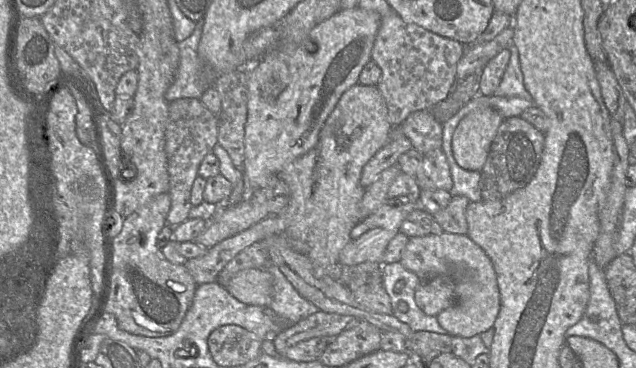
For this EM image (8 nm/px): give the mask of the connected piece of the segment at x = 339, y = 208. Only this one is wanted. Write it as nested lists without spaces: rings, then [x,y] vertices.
[[[357,83],[340,97],[316,146],[279,174],[291,194],[284,213],[286,236],[308,243],[306,256],[316,268],[346,286],[364,307],[384,315],[392,314],[392,305],[383,285],[383,264],[366,262],[341,267],[339,255],[350,241],[351,231],[362,220],[361,201],[366,190],[360,182],[362,169],[389,141],[392,129],[385,99],[377,86]]]

